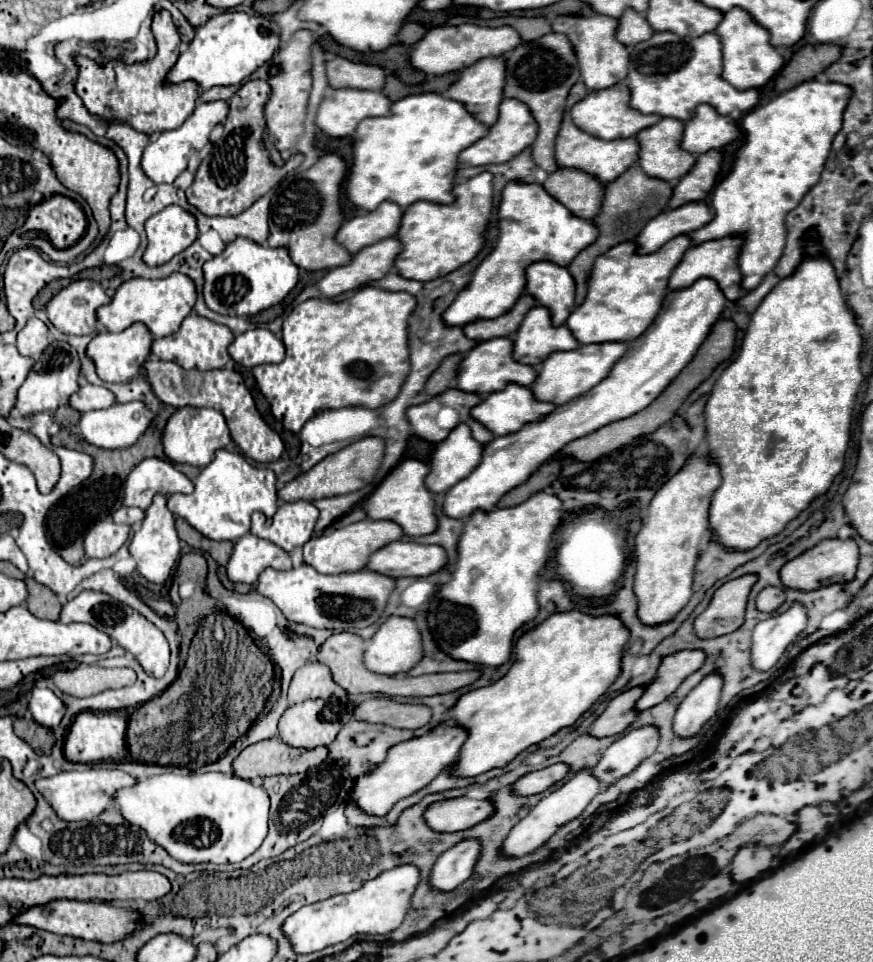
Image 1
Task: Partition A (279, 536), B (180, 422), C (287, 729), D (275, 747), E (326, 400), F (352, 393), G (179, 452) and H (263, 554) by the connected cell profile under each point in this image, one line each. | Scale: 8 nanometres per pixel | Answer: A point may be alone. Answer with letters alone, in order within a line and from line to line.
A
B G
C
D
E F
H

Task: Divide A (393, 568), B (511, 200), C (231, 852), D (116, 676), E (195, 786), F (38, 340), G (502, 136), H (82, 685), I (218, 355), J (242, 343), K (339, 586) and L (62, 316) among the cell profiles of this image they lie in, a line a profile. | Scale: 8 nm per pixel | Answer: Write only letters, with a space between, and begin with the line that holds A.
A
B
C E
D H
F
G
I
J
K
L

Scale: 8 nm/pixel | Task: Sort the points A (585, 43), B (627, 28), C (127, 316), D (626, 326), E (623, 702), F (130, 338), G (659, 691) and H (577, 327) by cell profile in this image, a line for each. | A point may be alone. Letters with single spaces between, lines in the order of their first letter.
A
B
C
D H
E
F
G

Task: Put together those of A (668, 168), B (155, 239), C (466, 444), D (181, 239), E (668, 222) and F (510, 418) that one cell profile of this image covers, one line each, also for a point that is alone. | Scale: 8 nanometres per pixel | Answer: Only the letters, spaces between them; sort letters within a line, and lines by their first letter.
A
B D
C
E
F

